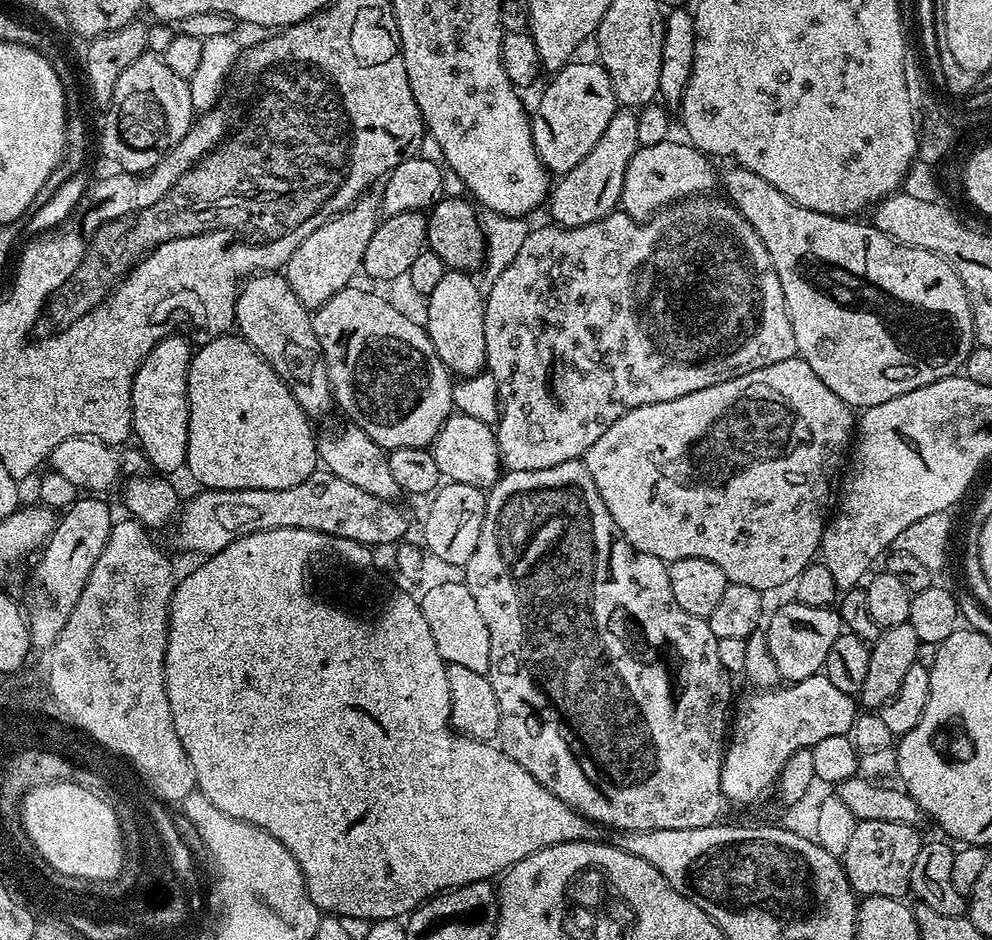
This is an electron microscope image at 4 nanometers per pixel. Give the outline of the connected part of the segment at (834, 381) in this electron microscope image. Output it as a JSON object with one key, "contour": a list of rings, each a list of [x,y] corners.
{"contour":[[[732,166],[732,169],[722,176],[722,188],[723,184],[728,191],[724,191],[727,199],[750,222],[750,225],[754,226],[758,237],[766,244],[767,259],[774,262],[774,270],[778,270],[778,280],[782,282],[782,294],[786,294],[786,312],[790,314],[792,337],[800,359],[806,361],[810,370],[814,370],[814,374],[818,374],[818,378],[822,378],[822,382],[826,382],[826,386],[830,386],[830,390],[834,390],[834,394],[838,394],[838,398],[842,398],[842,402],[846,402],[849,408],[853,410],[873,408],[882,402],[890,402],[890,398],[898,398],[898,394],[918,390],[918,386],[930,386],[930,382],[938,382],[947,376],[957,375],[963,369],[964,359],[972,353],[976,338],[972,307],[962,286],[962,278],[958,278],[956,271],[941,256],[930,250],[899,244],[892,237],[873,228],[871,223],[859,224],[859,219],[856,218],[831,216],[822,214],[818,210],[810,210],[806,206],[798,206],[793,200],[786,198],[782,190],[770,186],[766,178],[758,178],[758,174],[739,166]]]}

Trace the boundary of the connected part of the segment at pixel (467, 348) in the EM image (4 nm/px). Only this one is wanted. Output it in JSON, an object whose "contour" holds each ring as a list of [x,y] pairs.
{"contour":[[[446,270],[438,286],[426,298],[428,320],[426,327],[438,358],[448,367],[449,373],[457,377],[476,376],[485,371],[486,330],[484,329],[485,293],[471,280],[464,270]]]}

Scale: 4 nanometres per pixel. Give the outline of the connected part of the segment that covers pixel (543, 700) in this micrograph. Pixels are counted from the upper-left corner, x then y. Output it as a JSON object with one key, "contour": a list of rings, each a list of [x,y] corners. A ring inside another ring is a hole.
{"contour":[[[583,459],[571,460],[570,462],[558,462],[558,466],[546,466],[546,470],[518,470],[517,472],[505,471],[500,479],[487,489],[486,514],[482,522],[482,534],[478,534],[478,546],[474,546],[474,554],[470,554],[470,562],[462,566],[462,583],[468,587],[474,603],[478,605],[478,611],[482,619],[486,621],[486,630],[490,630],[490,666],[488,667],[488,681],[494,686],[494,694],[498,698],[498,710],[500,711],[500,730],[498,733],[498,747],[522,770],[526,770],[550,794],[554,794],[562,802],[572,807],[574,812],[581,812],[593,825],[605,824],[608,828],[616,828],[620,832],[637,832],[638,830],[686,830],[687,828],[701,828],[717,823],[721,819],[720,804],[722,805],[722,793],[720,791],[720,779],[722,778],[722,766],[724,765],[724,749],[726,737],[730,732],[730,712],[728,716],[728,703],[732,700],[732,684],[730,674],[722,666],[718,659],[718,640],[714,636],[707,619],[694,614],[686,614],[678,602],[674,602],[674,590],[670,590],[670,574],[668,564],[665,561],[654,558],[654,554],[642,554],[630,542],[626,542],[624,532],[610,518],[610,510],[606,510],[606,502],[598,494],[598,486],[594,486],[594,478],[590,478],[590,470],[586,470]]]}

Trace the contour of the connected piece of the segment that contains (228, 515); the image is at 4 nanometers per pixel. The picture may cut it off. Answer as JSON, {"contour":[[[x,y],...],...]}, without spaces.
{"contour":[[[317,470],[298,486],[286,490],[218,490],[206,488],[183,501],[175,525],[176,536],[184,548],[201,552],[201,557],[213,556],[230,542],[246,534],[279,528],[301,528],[324,532],[337,540],[357,540],[359,544],[392,544],[405,539],[408,520],[399,503],[374,498],[366,490],[358,490],[350,482],[342,482],[338,474]]]}

